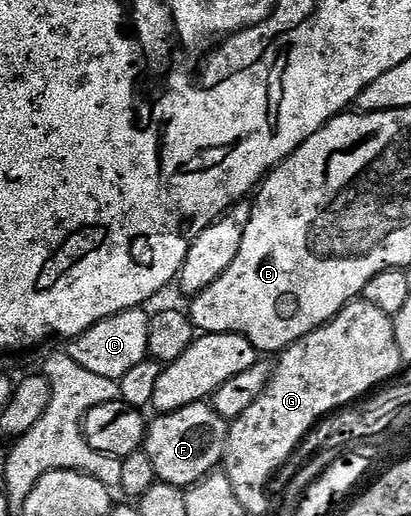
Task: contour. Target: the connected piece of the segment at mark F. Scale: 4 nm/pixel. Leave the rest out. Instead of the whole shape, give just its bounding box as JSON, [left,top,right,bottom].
[144,401,230,490]

